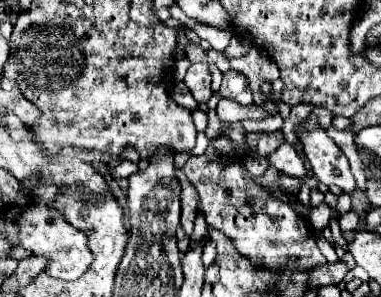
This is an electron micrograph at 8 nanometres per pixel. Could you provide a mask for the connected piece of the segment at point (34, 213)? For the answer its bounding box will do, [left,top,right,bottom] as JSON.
[16,201,94,281]

